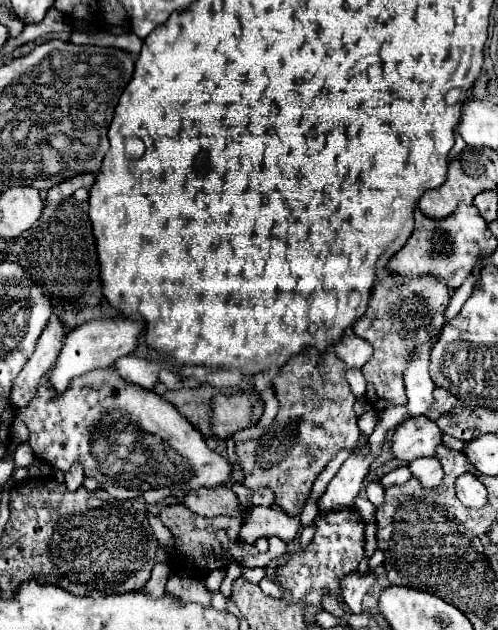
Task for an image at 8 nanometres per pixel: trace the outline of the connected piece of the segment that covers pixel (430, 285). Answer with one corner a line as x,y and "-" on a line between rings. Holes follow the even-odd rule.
382,276
372,286
372,296
368,302
368,310
360,320
352,324
354,334
372,344
374,354
362,366
362,374
366,378
366,399
378,410
389,406
406,404
406,390
402,374
412,360
412,352
428,342
444,322
444,308
450,302
452,292
446,288
446,282
440,278
412,278
402,286
400,276
-
422,308
434,308
436,314
428,318

